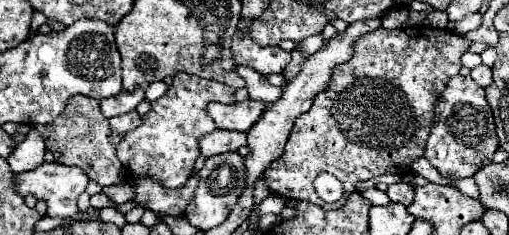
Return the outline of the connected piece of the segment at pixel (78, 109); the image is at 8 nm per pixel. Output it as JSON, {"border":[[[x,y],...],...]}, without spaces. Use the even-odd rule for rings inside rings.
{"border":[[[81,94],[71,96],[61,116],[57,116],[51,124],[37,124],[33,128],[43,136],[45,148],[57,156],[57,162],[65,166],[79,166],[91,180],[101,186],[119,184],[123,180],[123,166],[117,158],[117,144],[121,142],[121,134],[117,134],[101,114],[99,100]]]}

